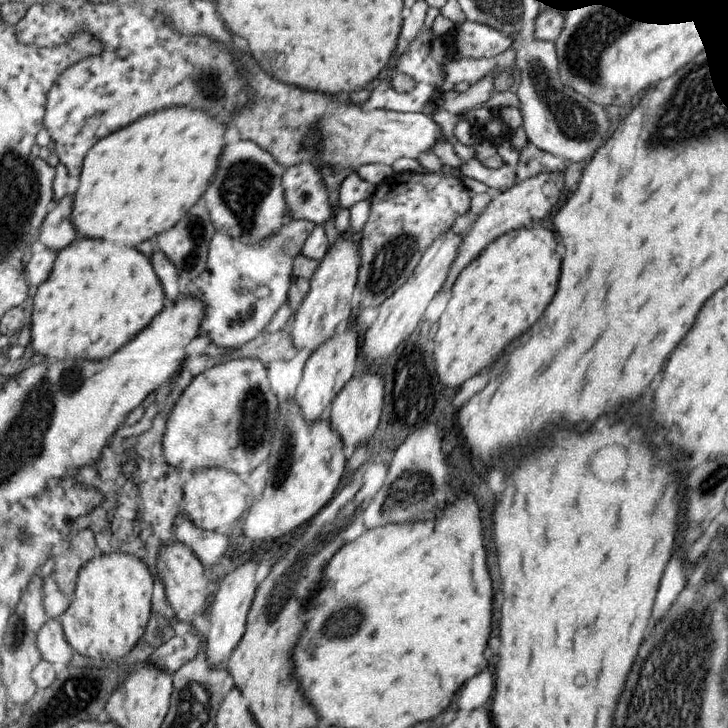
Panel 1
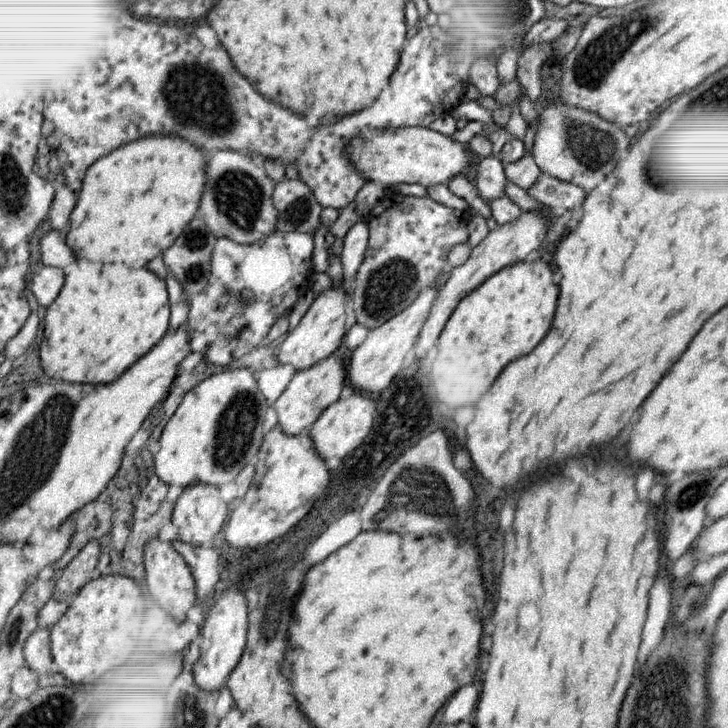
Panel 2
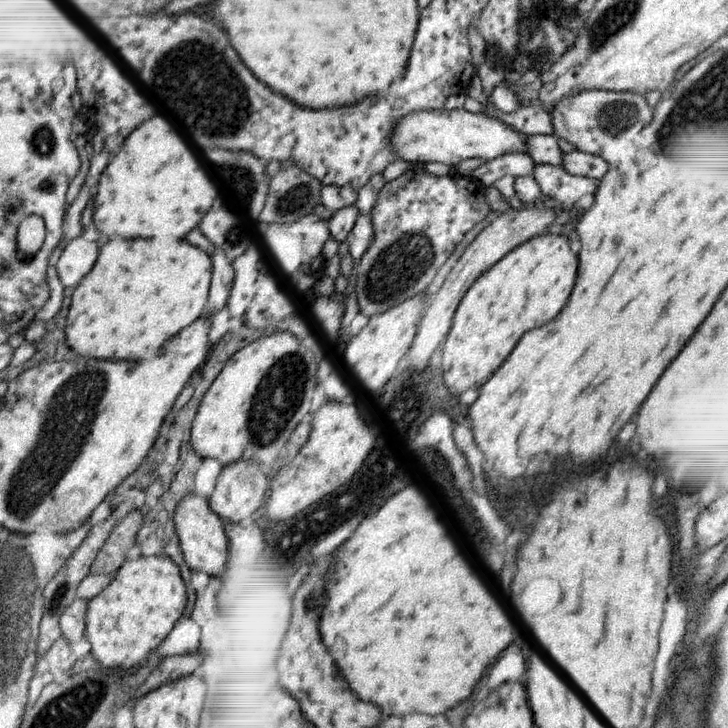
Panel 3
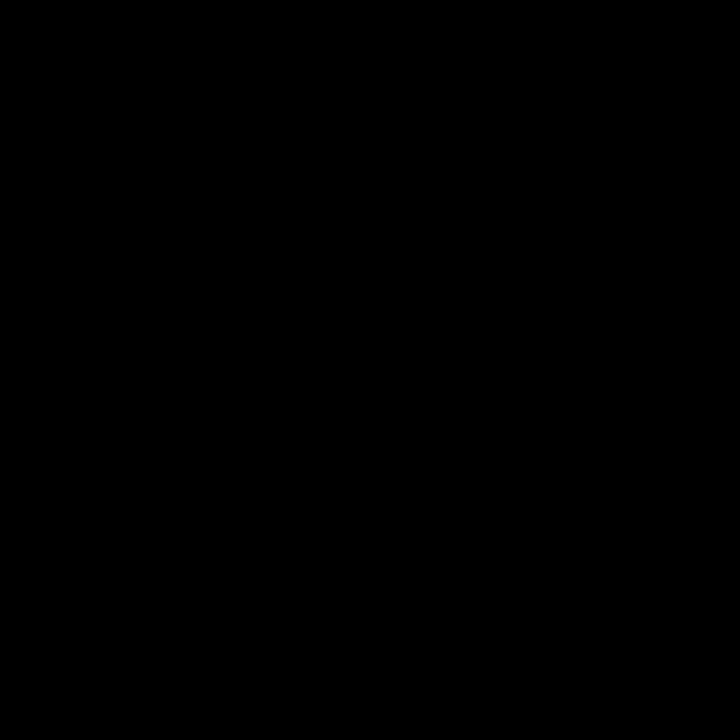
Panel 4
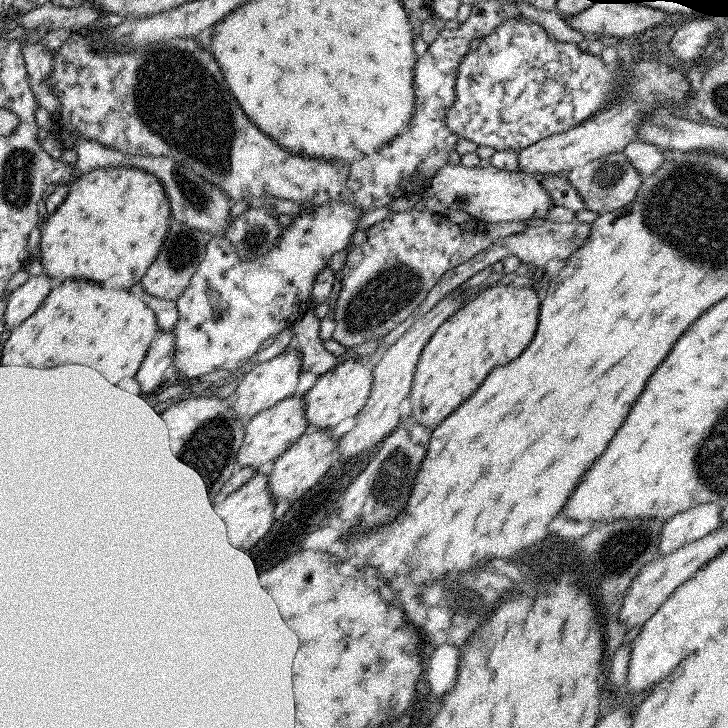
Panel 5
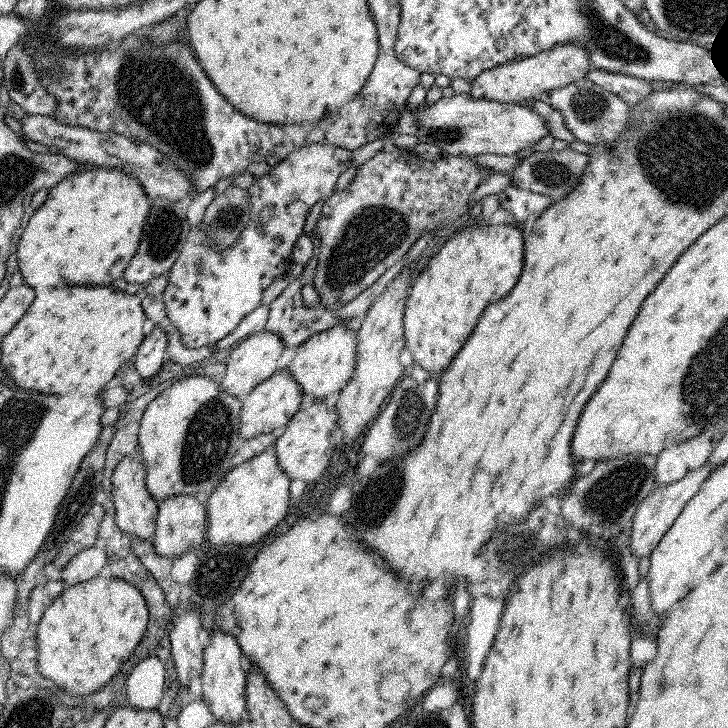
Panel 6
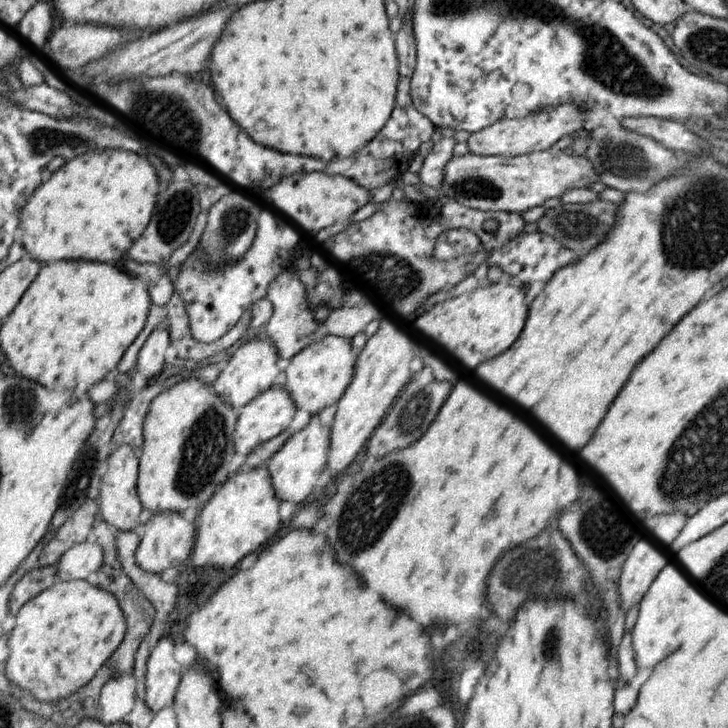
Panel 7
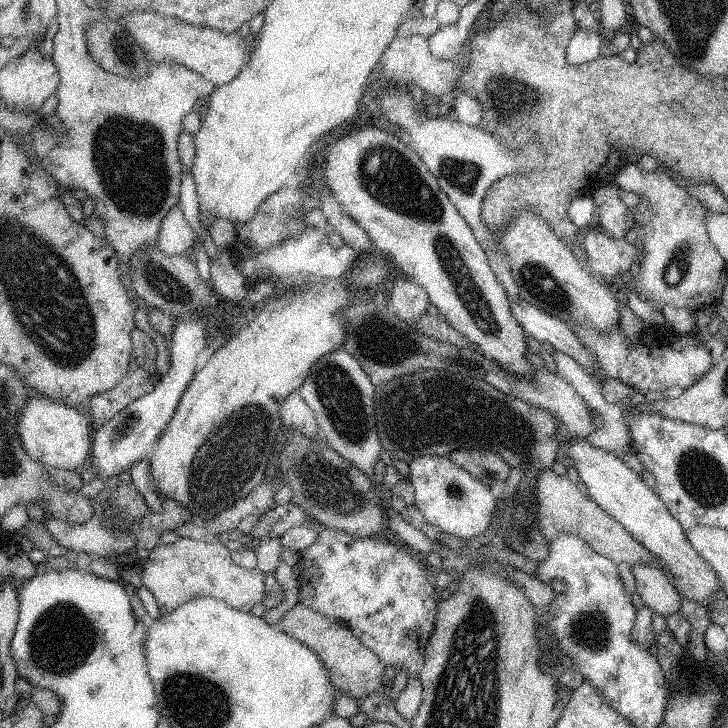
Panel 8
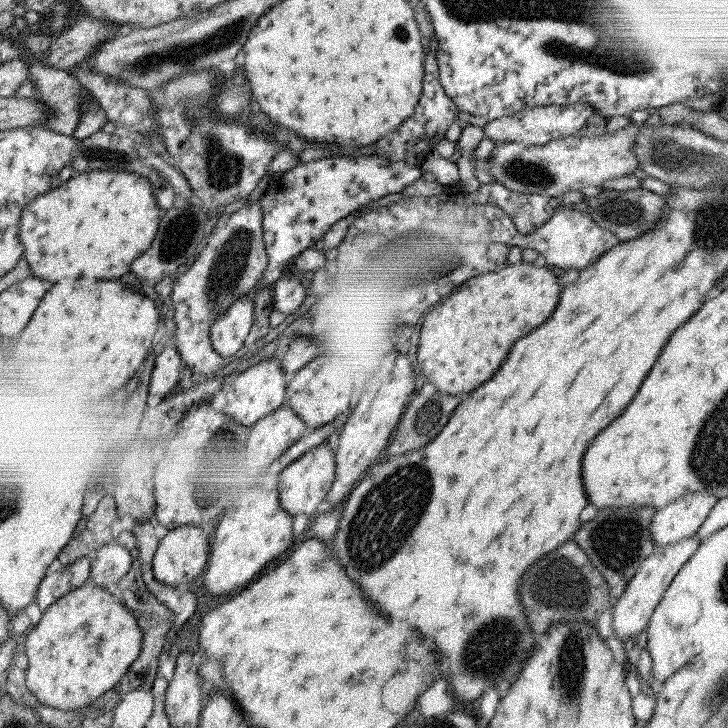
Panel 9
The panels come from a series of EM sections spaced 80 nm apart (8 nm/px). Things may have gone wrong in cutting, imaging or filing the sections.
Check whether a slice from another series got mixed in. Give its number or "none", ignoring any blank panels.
8

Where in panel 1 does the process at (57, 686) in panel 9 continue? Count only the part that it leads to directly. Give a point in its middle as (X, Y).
(116, 597)

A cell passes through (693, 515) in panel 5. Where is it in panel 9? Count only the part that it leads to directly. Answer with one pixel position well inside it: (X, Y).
(680, 519)

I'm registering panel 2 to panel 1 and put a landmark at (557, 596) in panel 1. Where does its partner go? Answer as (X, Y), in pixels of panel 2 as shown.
(551, 601)

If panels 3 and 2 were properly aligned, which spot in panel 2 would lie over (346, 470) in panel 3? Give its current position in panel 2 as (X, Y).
(296, 513)

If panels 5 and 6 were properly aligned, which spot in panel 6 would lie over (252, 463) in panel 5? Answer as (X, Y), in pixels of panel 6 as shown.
(260, 429)

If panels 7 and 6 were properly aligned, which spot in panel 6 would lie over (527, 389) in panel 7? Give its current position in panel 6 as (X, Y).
(537, 328)

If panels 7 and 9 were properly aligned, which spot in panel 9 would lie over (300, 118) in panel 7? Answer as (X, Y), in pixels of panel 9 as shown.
(328, 104)

